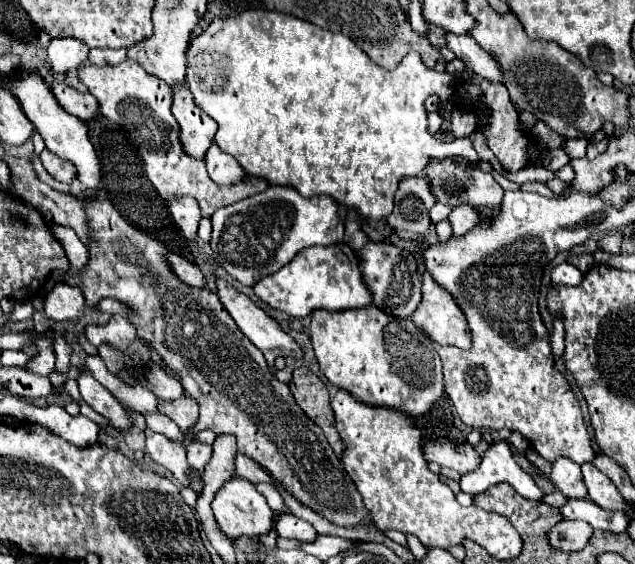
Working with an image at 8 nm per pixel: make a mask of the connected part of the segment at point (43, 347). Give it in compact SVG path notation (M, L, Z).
M48 338L38 340L36 348L38 348L38 354L24 368L26 370L32 370L34 374L48 376L54 370L54 350L52 350L52 342Z

